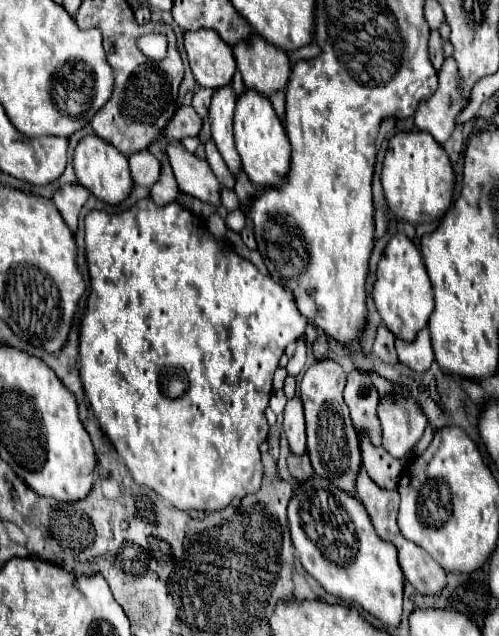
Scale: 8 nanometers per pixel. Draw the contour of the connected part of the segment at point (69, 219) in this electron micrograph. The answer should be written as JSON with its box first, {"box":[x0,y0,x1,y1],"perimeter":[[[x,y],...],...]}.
{"box":[52,183,90,233],"perimeter":[[[74,183],[74,185],[62,185],[52,201],[54,205],[58,207],[60,215],[64,217],[66,225],[70,227],[72,233],[76,233],[76,225],[78,225],[78,215],[80,215],[80,209],[82,205],[86,203],[86,199],[90,197],[90,191],[86,187],[82,187],[80,183]]]}

